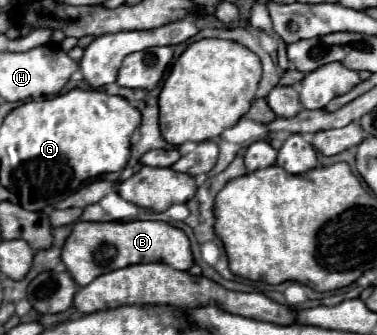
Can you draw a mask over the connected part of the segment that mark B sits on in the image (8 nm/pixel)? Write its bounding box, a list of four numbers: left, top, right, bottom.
[62,221,192,287]

